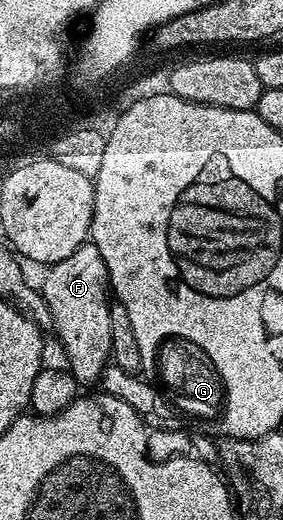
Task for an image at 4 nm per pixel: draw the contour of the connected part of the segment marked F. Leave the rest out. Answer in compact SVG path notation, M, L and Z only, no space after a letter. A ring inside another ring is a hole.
M91 243L81 245L67 259L48 266L39 292L51 311L52 330L57 331L61 349L65 352L67 368L79 383L97 381L111 358L111 290L107 263L99 255L99 247Z

